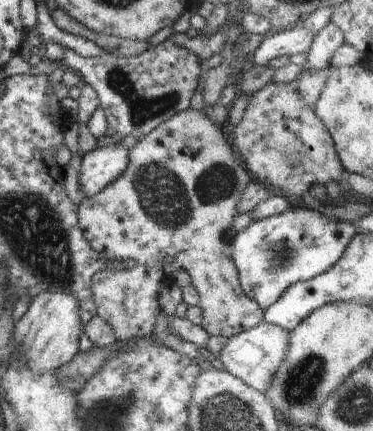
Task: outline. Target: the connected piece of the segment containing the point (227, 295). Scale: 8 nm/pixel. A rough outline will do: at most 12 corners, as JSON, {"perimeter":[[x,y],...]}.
{"perimeter":[[189,107],[76,212],[117,340],[189,274],[200,325],[263,321],[222,237],[252,179]]}

